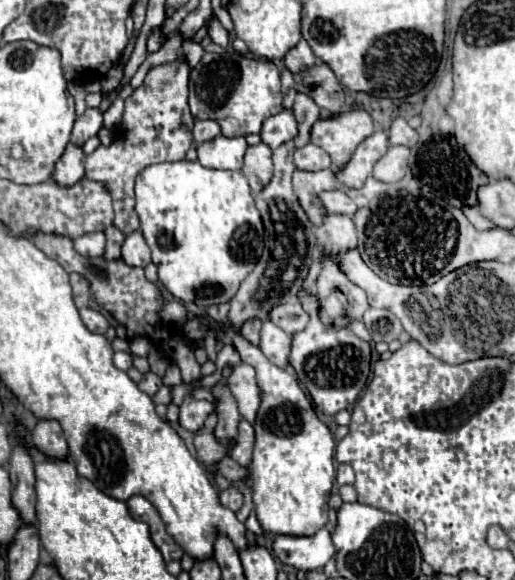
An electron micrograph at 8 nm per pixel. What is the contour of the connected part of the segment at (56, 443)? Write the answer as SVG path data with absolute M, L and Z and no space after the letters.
M40 420L32 432L32 442L36 450L48 458L54 458L54 460L68 458L68 444L56 420Z

